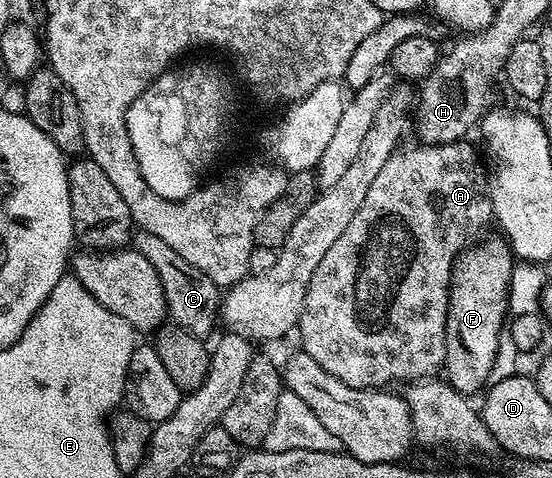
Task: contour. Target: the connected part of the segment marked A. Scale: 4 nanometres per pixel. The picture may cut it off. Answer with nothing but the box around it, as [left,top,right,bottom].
[297,141,493,389]

